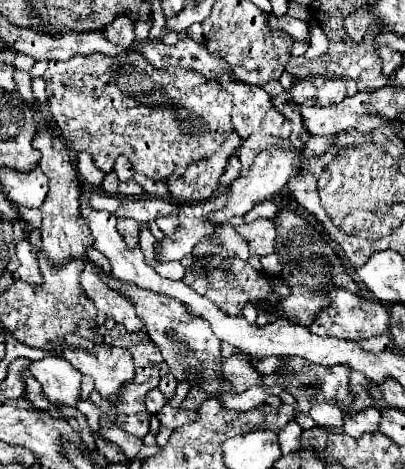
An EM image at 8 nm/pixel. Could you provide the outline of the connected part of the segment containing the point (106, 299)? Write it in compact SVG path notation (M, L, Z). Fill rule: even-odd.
M96 264L84 266L84 272L80 276L84 294L94 302L94 306L100 312L106 312L108 318L116 320L118 324L124 324L128 332L140 332L144 326L142 326L142 320L136 318L134 306L130 306L130 302L126 302L126 298L122 298L122 294L110 290L104 282L100 282L98 270L102 270L102 268Z

